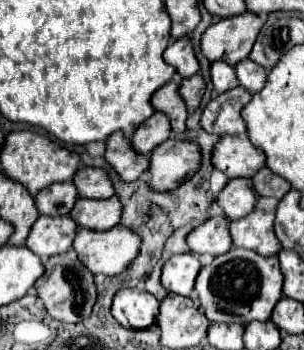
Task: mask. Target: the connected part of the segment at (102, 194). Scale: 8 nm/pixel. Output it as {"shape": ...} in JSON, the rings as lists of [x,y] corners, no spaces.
{"shape":[[[82,166],[74,176],[74,184],[80,198],[110,198],[116,194],[114,184],[104,168]]]}

